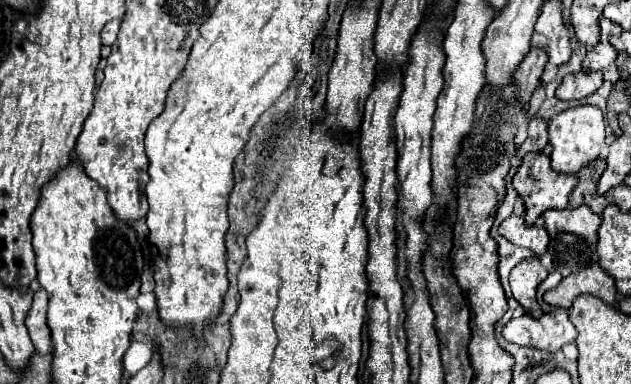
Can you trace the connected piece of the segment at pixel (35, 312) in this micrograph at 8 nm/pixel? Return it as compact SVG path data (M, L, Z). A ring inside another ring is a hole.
M40 288L34 294L32 308L26 316L26 328L30 332L34 348L40 352L52 350L52 336L50 336L50 328L46 324L46 310L48 310L48 294Z

